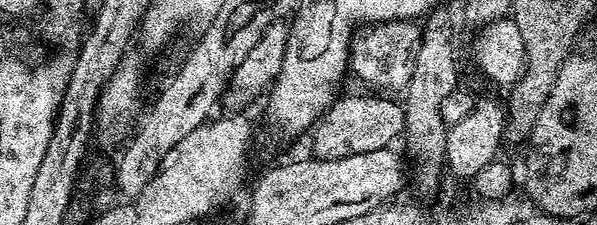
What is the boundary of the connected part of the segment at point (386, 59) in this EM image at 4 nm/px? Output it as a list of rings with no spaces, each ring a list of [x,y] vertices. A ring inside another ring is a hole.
[[[389,20],[386,24],[375,24],[358,31],[349,46],[349,67],[352,75],[357,75],[359,79],[375,87],[372,89],[382,90],[387,94],[393,94],[393,91],[397,92],[400,88],[401,91],[408,89],[421,45],[421,28],[415,25],[413,20]]]

